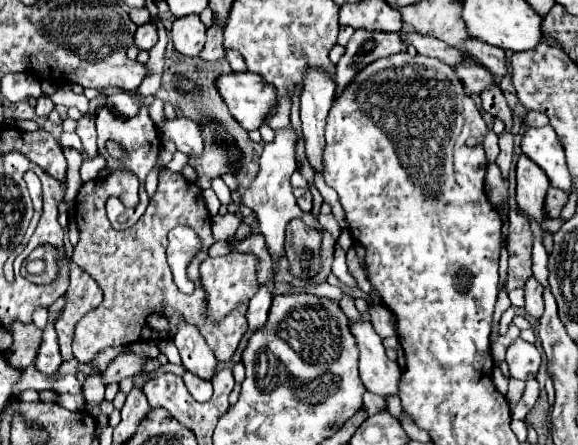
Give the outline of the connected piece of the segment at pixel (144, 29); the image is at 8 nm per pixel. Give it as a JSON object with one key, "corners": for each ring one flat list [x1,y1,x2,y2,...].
{"corners":[[146,22,138,28,136,36,134,36,134,44,140,50,150,50,154,44,158,42,158,26,154,22]]}

